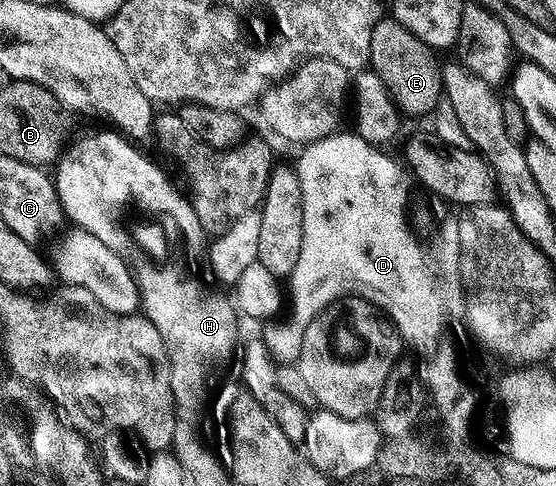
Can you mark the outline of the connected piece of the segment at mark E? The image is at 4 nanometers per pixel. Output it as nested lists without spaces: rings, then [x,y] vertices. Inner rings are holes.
[[[380,18],[373,26],[373,39],[369,42],[370,71],[376,72],[391,91],[395,103],[404,113],[413,112],[417,116],[434,113],[443,95],[443,70],[436,49],[431,48],[417,34],[409,34],[401,22],[394,18]]]

